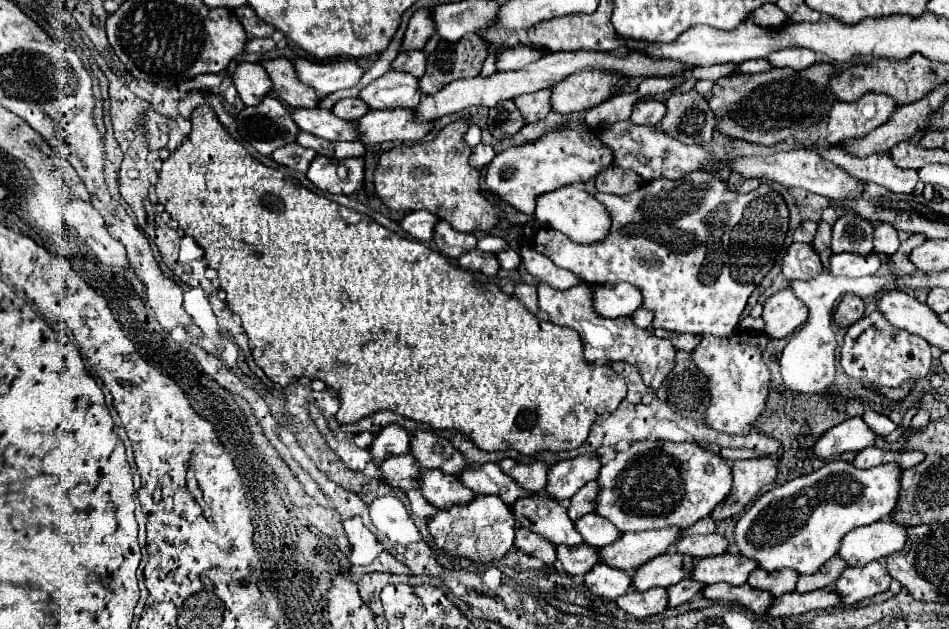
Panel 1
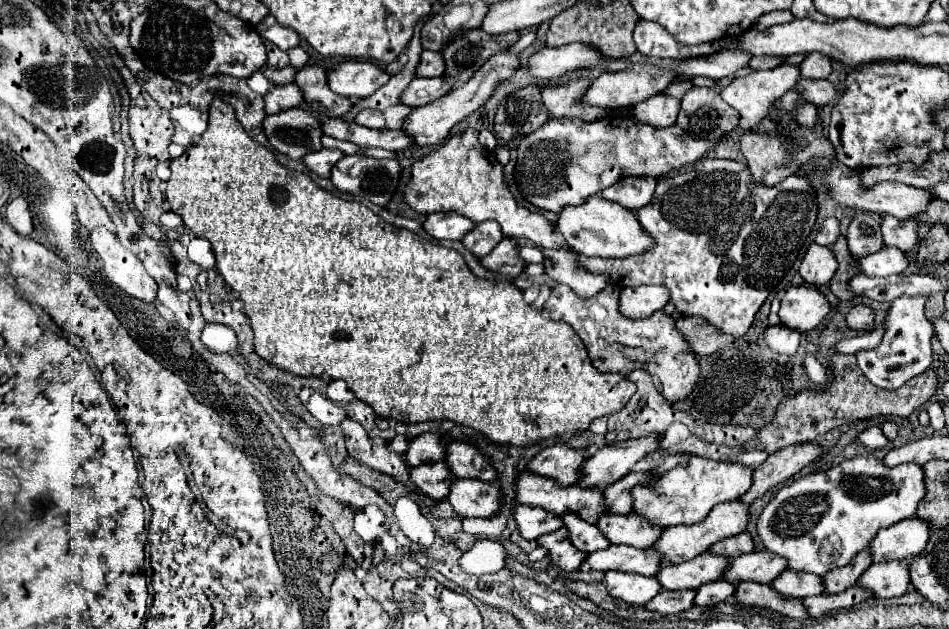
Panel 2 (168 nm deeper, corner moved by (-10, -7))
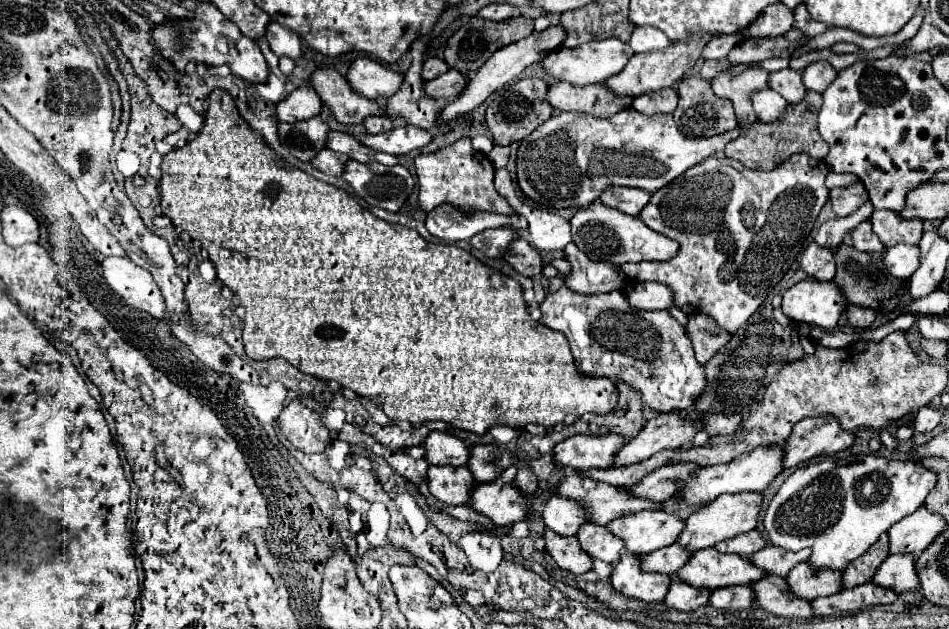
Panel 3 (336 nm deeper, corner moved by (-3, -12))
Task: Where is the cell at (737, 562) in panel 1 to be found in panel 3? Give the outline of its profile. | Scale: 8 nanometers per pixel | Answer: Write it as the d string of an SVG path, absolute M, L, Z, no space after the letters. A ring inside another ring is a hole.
M767 545L765 549L757 551L753 555L753 563L761 569L765 569L767 573L771 575L781 575L781 577L787 577L787 573L801 561L809 559L811 557L811 549L801 549L797 553L791 553L791 551L785 551L781 547L775 547L775 545Z

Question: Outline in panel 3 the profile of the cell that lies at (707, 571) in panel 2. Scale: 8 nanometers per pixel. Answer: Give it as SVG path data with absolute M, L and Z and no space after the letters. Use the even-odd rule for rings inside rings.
M701 549L689 559L689 563L673 575L681 581L689 581L697 587L729 587L729 585L749 585L763 579L765 569L755 567L747 557L737 553L719 553L717 549Z

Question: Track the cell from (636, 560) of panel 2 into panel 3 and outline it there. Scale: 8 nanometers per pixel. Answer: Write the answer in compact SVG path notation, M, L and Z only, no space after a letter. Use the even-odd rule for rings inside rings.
M673 543L671 547L653 551L649 555L643 555L643 569L645 571L657 571L657 573L673 575L691 559L691 555L693 553L689 549Z

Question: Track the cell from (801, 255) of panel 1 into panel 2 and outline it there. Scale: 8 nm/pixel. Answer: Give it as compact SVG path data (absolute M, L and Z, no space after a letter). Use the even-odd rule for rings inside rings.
M812 244L808 248L798 272L800 272L800 276L804 278L806 284L826 286L832 280L836 268L838 268L838 262L836 262L832 250L826 248L826 246Z

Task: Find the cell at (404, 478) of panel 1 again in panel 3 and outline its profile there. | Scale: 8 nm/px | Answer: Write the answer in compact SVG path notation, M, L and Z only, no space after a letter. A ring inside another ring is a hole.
M431 467L429 491L447 505L463 505L469 501L471 489L477 485L473 473L465 467Z

